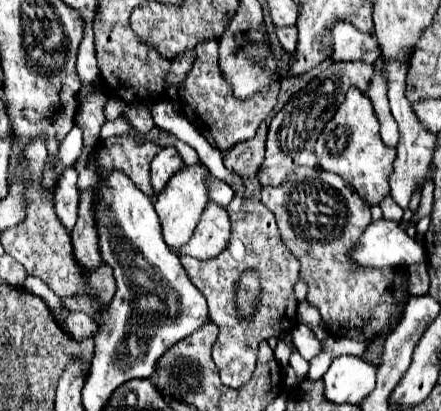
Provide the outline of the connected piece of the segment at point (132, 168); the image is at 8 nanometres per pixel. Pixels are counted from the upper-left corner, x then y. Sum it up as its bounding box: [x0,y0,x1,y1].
[97,136,161,196]

